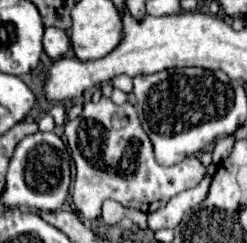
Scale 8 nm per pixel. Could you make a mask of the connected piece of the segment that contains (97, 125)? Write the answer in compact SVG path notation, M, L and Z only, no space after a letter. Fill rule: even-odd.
M102 97L98 103L86 101L82 115L74 121L66 121L64 135L76 165L72 201L76 211L90 221L102 215L102 203L106 199L144 213L158 211L174 195L196 187L206 175L198 157L188 157L172 167L158 165L136 109L130 103L114 105L110 97Z

